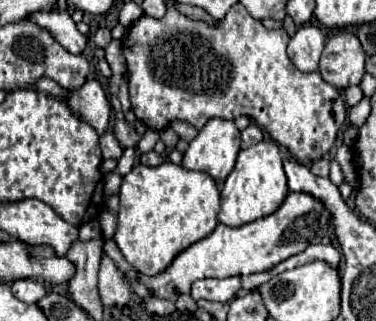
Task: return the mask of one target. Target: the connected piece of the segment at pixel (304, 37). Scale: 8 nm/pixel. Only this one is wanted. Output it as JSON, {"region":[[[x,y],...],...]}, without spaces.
{"region":[[[314,21],[300,25],[288,41],[288,57],[300,71],[318,71],[318,61],[324,51],[324,43],[326,35]]]}

